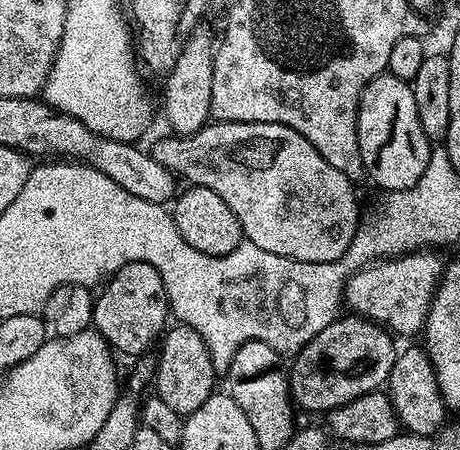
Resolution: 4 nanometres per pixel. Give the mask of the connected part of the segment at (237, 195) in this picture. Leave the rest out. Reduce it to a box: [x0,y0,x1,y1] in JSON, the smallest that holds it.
[148,121,361,263]

